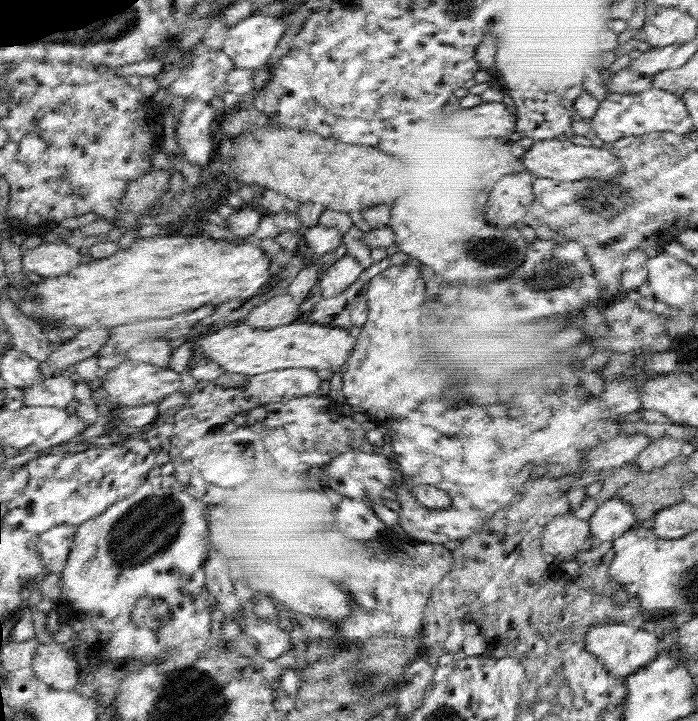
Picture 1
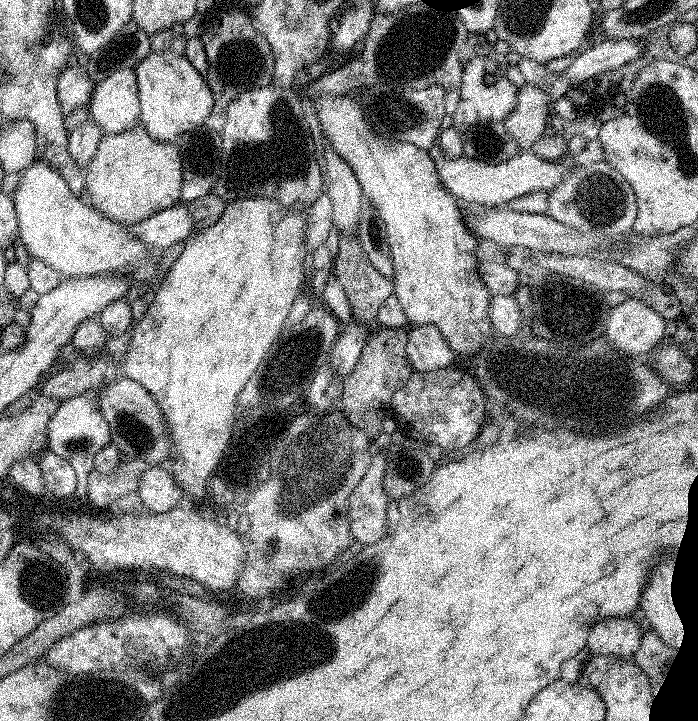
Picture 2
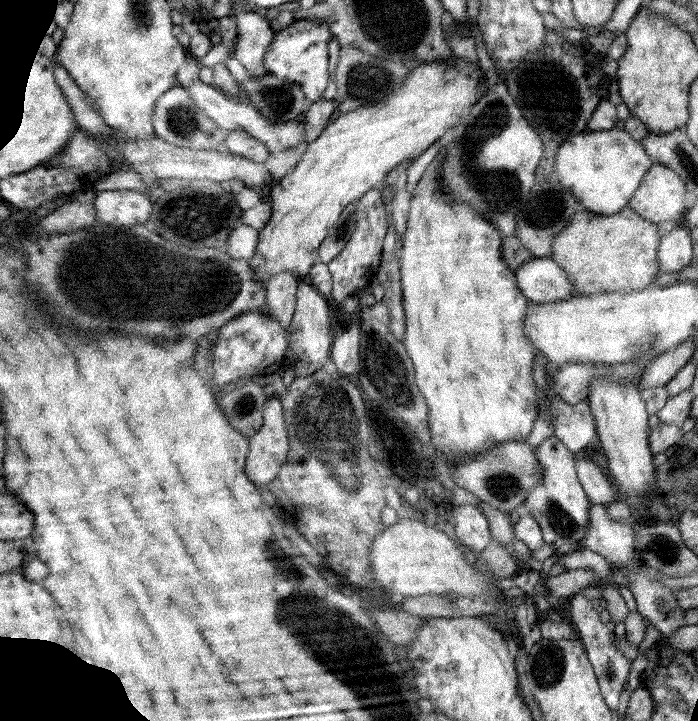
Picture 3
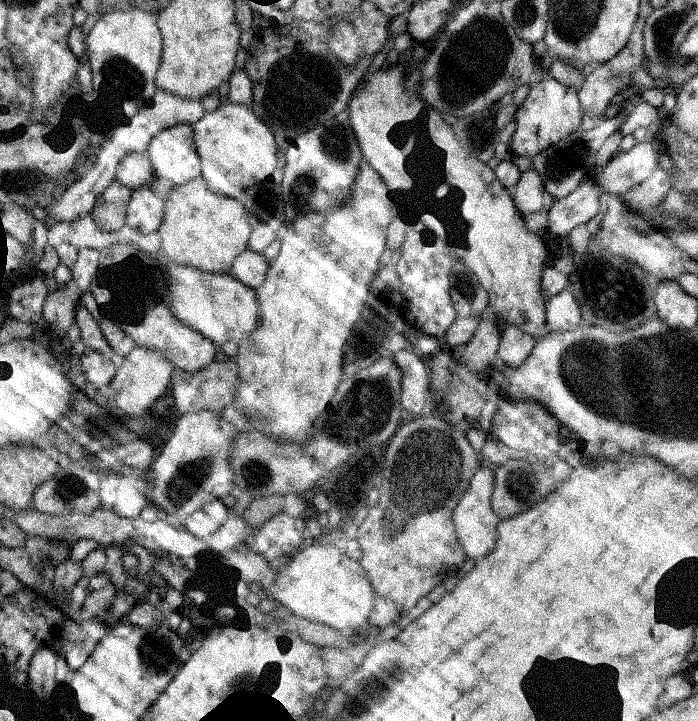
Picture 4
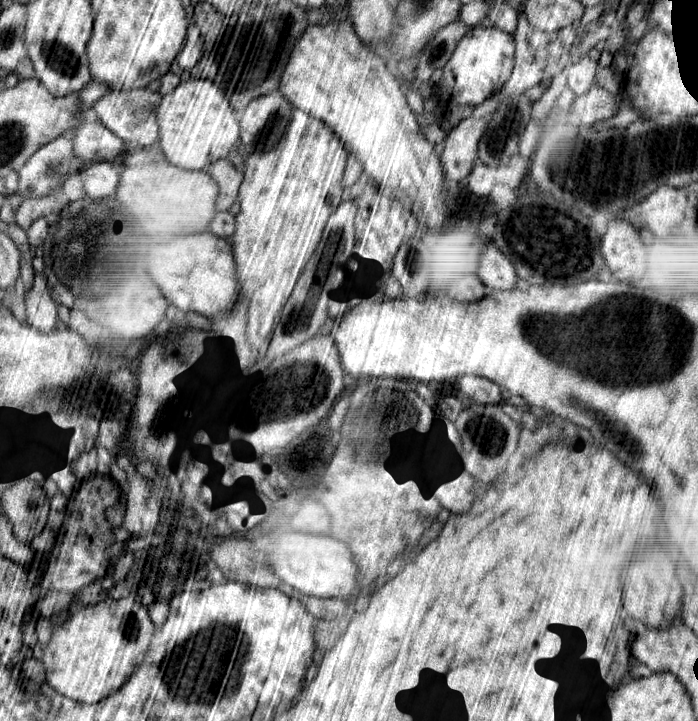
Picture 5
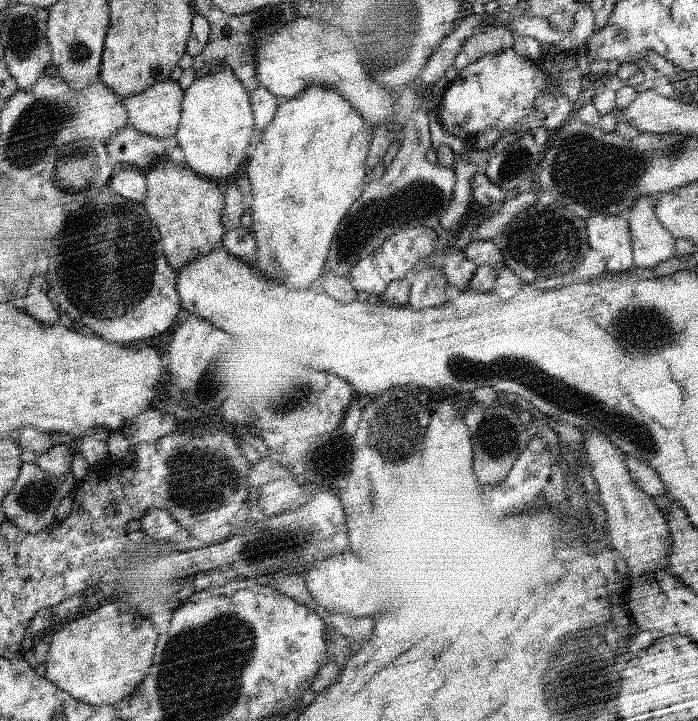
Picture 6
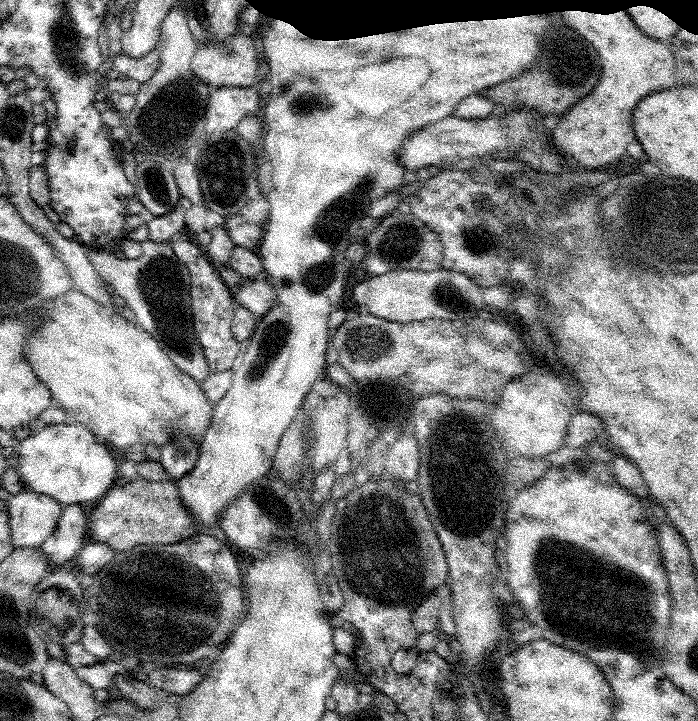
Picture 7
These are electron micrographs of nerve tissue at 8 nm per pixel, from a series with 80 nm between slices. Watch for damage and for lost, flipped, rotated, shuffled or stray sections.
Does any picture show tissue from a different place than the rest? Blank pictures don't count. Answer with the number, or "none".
1

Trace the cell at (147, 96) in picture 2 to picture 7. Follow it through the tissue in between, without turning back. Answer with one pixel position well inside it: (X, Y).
(66, 459)

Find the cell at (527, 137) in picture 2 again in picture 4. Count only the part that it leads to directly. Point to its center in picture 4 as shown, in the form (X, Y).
(607, 81)

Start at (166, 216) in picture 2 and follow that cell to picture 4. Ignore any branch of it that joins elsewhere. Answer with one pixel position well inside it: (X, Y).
(251, 268)

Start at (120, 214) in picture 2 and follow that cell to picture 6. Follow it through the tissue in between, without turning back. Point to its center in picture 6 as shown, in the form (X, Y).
(189, 209)

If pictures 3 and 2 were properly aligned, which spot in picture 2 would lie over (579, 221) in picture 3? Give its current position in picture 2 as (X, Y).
(179, 161)

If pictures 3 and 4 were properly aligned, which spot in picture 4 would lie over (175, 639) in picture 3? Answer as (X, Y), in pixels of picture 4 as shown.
(520, 717)

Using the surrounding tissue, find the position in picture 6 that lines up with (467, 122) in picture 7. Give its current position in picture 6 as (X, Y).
(632, 471)

